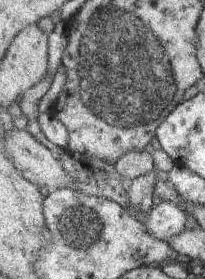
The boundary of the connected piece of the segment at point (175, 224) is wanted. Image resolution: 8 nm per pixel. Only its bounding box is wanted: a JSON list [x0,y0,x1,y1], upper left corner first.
[146,201,186,243]

